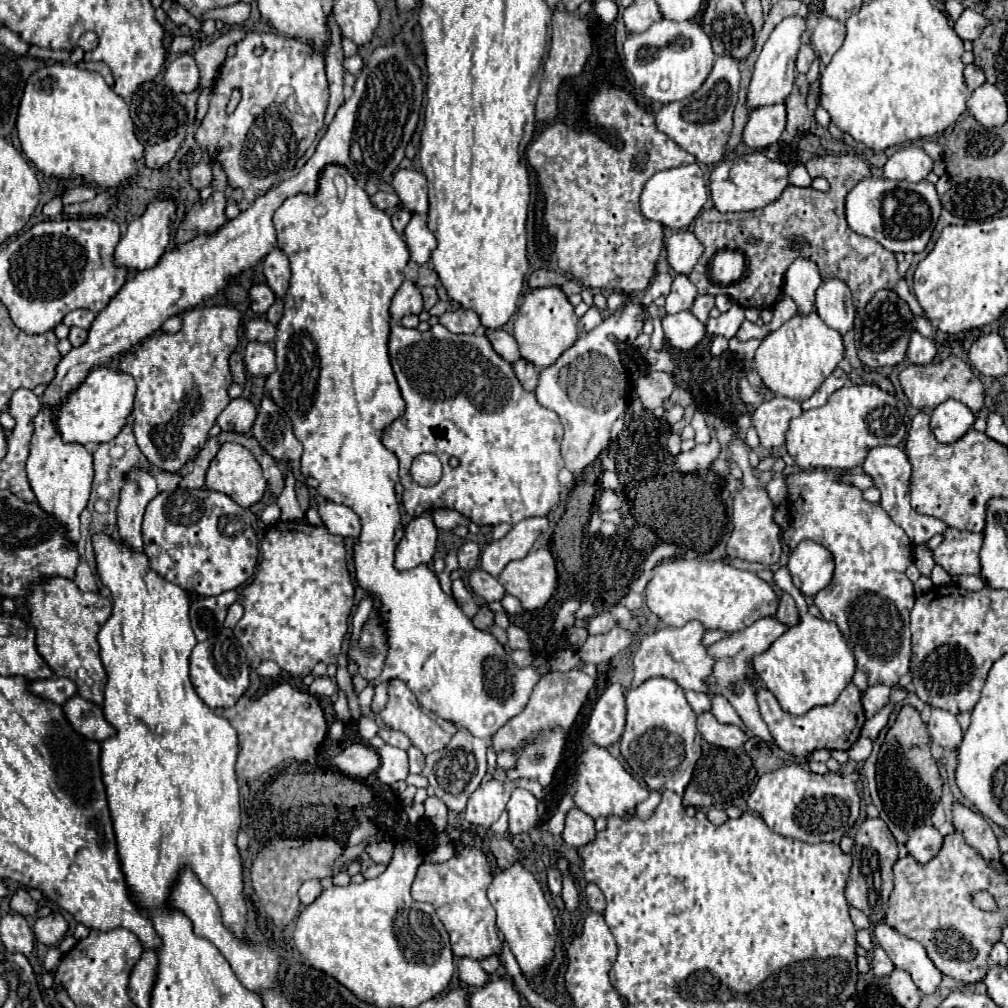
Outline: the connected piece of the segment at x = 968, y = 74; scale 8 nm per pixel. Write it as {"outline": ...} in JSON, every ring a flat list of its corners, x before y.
{"outline":[[974,63,966,65,966,71,964,71,964,79,966,79,968,91,974,91,976,87,980,87,980,85,986,81,984,73,982,73,982,71,980,71,980,67,976,67]]}

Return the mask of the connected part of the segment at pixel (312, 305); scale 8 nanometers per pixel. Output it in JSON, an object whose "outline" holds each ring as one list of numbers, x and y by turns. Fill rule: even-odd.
{"outline":[[330,165,322,171,320,175,320,185,318,185,318,191,316,195,296,195,296,197,290,197,286,199,274,213,274,227,278,231,278,247,282,249,282,253,288,257,290,261,290,269,292,269,292,279,290,279,290,289,288,289,288,299,284,299,284,315,278,323,278,329,276,329,276,339,274,339,274,347,276,347,276,371,272,375,268,375,266,379,266,391,270,393,272,401,282,407,290,421,292,421,292,427,294,427,294,435,296,439,304,445,304,455,302,455,302,475,310,475,314,479,318,479,318,493,324,495,326,499,334,501,334,503,342,503,346,507,350,507,358,517,360,517,360,535,354,543,354,575,356,575,356,583,374,599,378,601,378,615,384,623,384,631,388,635,388,659,384,661,384,671,380,675,380,681,388,681,388,679,402,679,410,691,416,695,418,703,428,709,428,711,434,711,436,715,452,721,456,727,466,727,474,737,480,737,480,739,488,739,492,737,508,719,512,719,514,715,518,715,526,703,528,703,528,697,532,693,532,687,538,683,538,679,548,671,548,665,540,667,542,671,534,669,534,667,528,667,528,669,516,669,510,661,510,655,504,651,504,647,500,645,500,641,492,635,492,633,486,633,486,631,480,631,472,625,472,621,462,613,462,609,456,605,456,601,446,595,438,583,438,577,436,573,430,569,430,565,418,565,410,571,398,571,394,567,394,551,396,551,396,541,394,541,394,531,400,523,400,509,398,509,398,501,396,501,396,493,394,493,394,485,398,481,398,457,388,451,384,445,382,445,382,433,384,429,396,421,402,413,404,413,404,399,402,399,402,393,400,393,400,387,398,387,398,381,394,377,394,371,392,371,392,365,390,365,390,355,388,355,388,337,390,337,390,301,394,297,394,293,398,291,398,287,402,285,404,281,404,267,410,259,410,251,408,251,408,245,404,243,402,235,398,235,392,227,392,221,390,217,376,209,366,191,360,189,354,181,354,177,344,169,344,167,338,167,338,165],[486,659,500,659,506,663,506,669,508,673,512,675,512,683,506,687,504,695,494,695,486,689,486,677,484,677,484,661]]}

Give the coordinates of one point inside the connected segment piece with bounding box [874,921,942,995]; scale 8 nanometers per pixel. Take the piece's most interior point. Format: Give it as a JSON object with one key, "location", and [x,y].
{"location":[908,955]}

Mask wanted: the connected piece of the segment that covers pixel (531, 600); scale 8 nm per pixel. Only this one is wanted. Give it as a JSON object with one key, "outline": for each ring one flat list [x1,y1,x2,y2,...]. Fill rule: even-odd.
{"outline":[[546,547,534,549,524,559,510,561,498,581,508,595,522,601,524,609,540,609,550,601,558,585,556,559]]}

